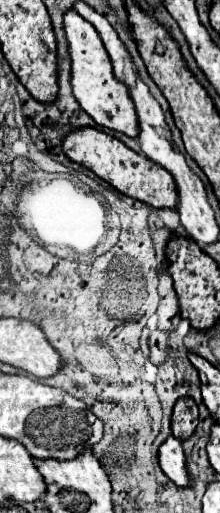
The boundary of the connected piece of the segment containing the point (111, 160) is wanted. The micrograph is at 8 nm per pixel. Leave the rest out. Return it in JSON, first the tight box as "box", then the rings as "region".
{"box":[62,127,178,207],"region":[[[94,127],[74,129],[62,139],[62,151],[70,161],[84,165],[92,173],[96,173],[100,179],[104,179],[106,183],[116,187],[120,193],[124,193],[132,199],[144,201],[152,207],[176,207],[176,203],[178,203],[174,179],[166,169],[162,169],[160,165],[152,163],[150,159],[134,153],[122,141],[118,141],[116,137],[112,137],[104,131],[98,131]]]}

